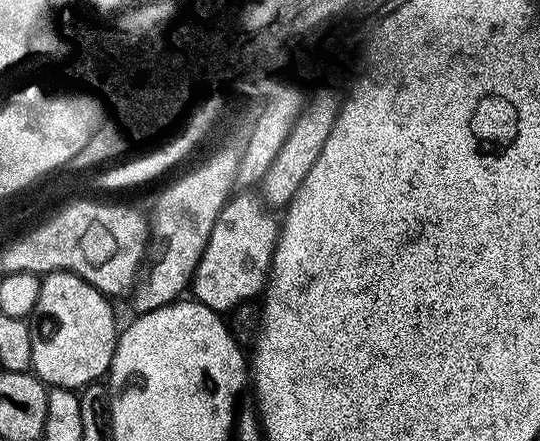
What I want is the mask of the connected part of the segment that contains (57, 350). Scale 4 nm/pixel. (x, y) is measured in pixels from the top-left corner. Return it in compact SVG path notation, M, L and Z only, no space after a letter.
M67 271L49 273L40 280L37 292L37 306L35 308L36 334L33 335L31 345L30 368L42 383L50 388L78 389L93 383L104 376L109 369L109 359L119 338L118 328L113 328L113 311L109 308L110 300L96 291L87 281L78 275Z

